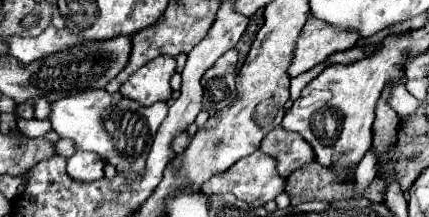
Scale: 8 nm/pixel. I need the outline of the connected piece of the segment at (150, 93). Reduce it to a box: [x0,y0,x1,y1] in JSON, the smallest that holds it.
[121,56,175,106]

